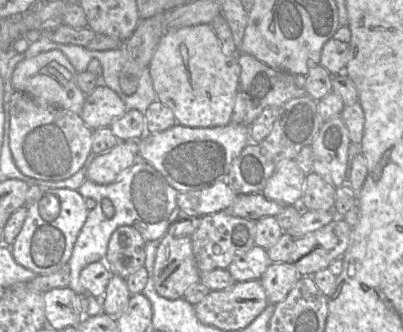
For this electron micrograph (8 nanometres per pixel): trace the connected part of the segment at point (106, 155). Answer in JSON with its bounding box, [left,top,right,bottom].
[87,141,141,185]

